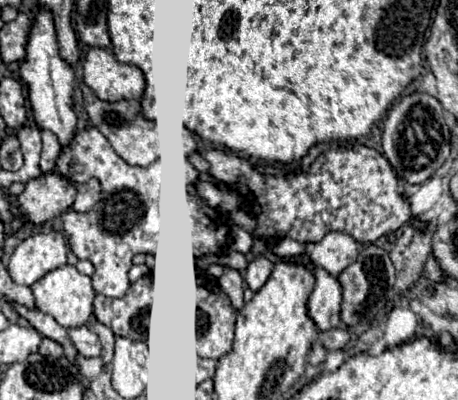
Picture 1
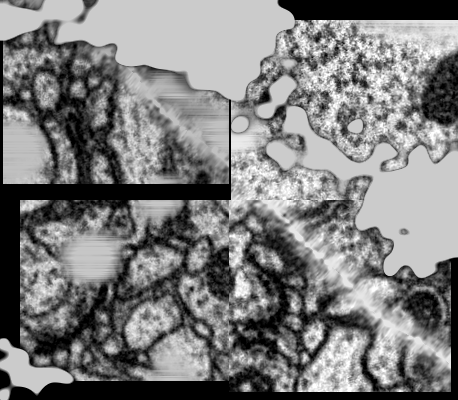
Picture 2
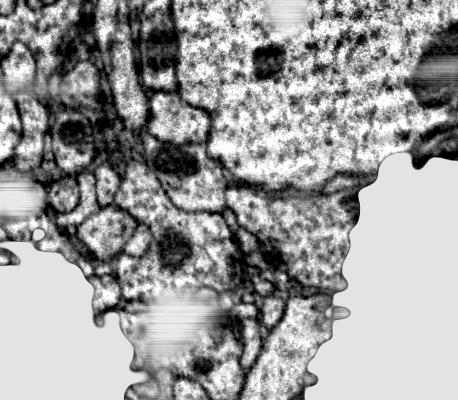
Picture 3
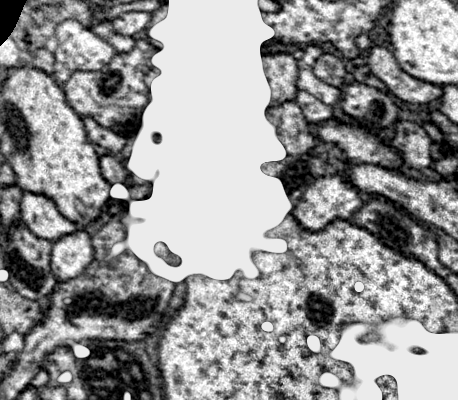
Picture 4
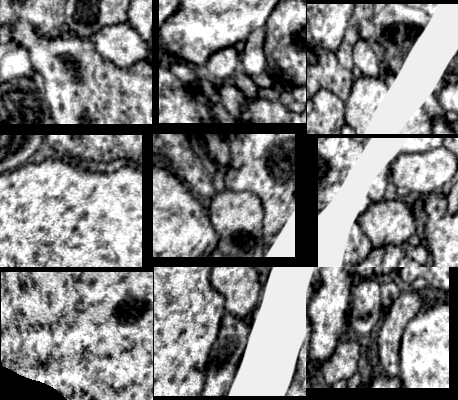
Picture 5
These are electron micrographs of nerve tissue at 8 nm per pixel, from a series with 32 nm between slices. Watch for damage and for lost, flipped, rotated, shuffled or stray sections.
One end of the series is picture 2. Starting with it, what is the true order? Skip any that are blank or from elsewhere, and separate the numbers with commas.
2, 1, 5, 4, 3

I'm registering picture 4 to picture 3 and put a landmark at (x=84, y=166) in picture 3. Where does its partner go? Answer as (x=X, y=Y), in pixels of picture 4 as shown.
(x=341, y=102)

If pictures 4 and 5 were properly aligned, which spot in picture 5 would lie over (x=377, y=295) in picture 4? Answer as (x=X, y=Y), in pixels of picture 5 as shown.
(x=158, y=356)

